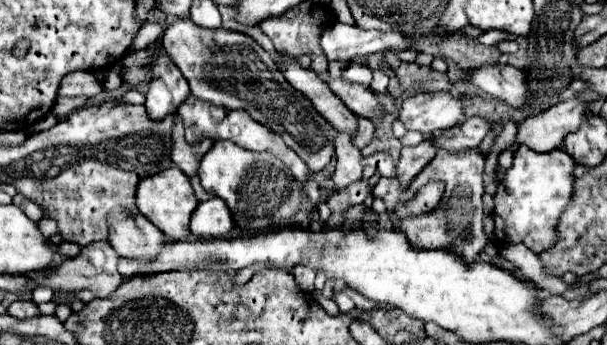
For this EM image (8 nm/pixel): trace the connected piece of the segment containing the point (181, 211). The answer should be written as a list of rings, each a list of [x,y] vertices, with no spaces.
[[[171,165],[169,169],[159,171],[157,175],[145,177],[141,179],[141,183],[137,183],[135,203],[137,203],[139,213],[145,215],[155,227],[159,227],[167,239],[179,241],[189,235],[189,215],[193,213],[199,201],[193,193],[189,179],[183,175],[183,171],[177,165]]]

